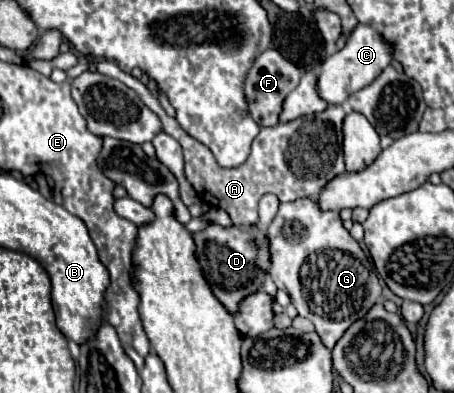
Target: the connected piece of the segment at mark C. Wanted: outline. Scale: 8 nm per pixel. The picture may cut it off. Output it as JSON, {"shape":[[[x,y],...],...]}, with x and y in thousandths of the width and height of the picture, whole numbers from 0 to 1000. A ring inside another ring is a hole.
{"shape":[[[789,61],[771,87],[767,107],[753,127],[736,132],[709,163],[709,183],[700,193],[700,234],[722,265],[753,265],[767,254],[771,239],[806,224],[855,163],[863,158],[863,117],[819,71],[806,61]]]}

